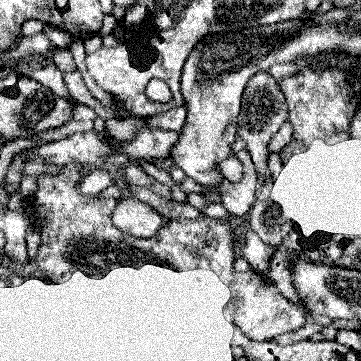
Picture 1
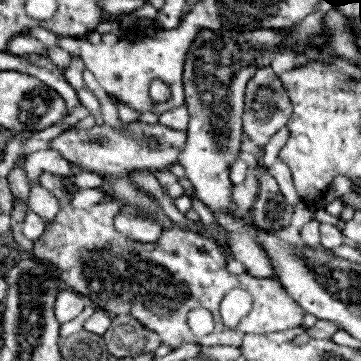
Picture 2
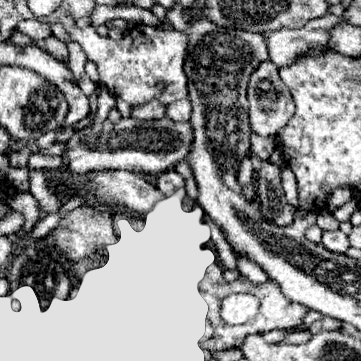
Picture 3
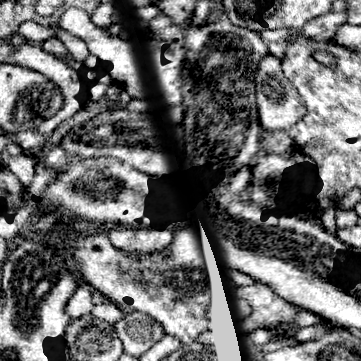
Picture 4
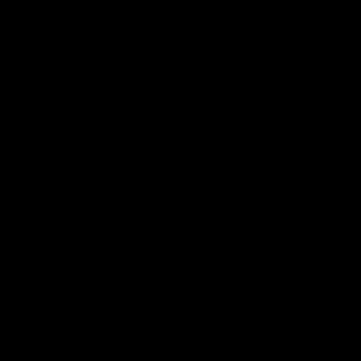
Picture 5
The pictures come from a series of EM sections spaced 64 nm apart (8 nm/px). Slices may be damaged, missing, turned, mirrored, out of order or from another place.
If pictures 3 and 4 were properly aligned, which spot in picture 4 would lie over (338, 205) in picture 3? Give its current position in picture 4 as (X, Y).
(356, 197)

